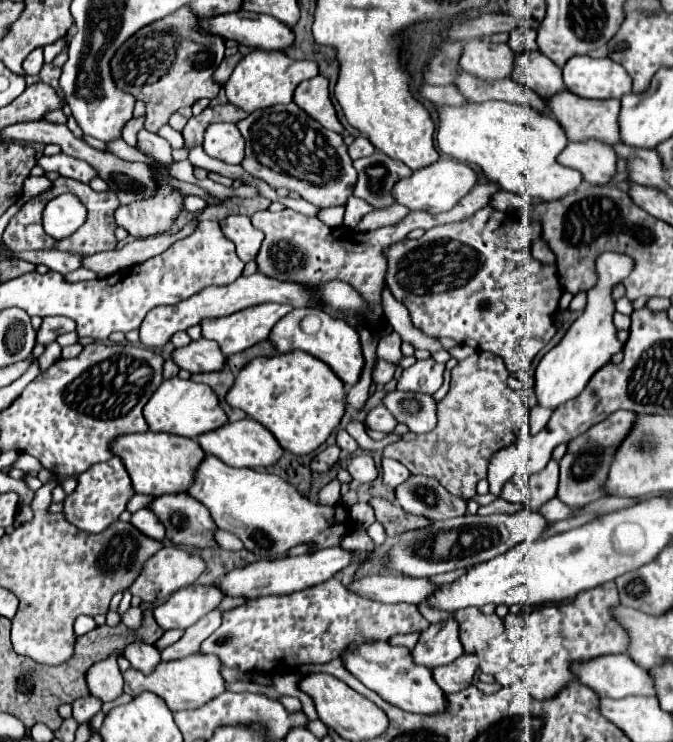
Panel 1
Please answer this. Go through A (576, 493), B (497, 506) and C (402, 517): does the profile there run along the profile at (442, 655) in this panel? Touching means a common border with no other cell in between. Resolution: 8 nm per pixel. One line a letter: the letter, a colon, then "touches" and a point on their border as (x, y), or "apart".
A: apart
B: apart
C: apart

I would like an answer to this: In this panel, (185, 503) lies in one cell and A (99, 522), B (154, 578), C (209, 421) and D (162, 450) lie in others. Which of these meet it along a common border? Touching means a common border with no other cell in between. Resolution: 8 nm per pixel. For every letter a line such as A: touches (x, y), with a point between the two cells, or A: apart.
A: apart
B: touches (177, 545)
C: apart
D: touches (169, 494)

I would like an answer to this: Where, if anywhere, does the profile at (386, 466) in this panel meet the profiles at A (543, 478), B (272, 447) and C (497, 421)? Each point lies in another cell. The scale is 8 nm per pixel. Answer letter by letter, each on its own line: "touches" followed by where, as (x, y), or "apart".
A: apart
B: apart
C: touches (398, 461)

